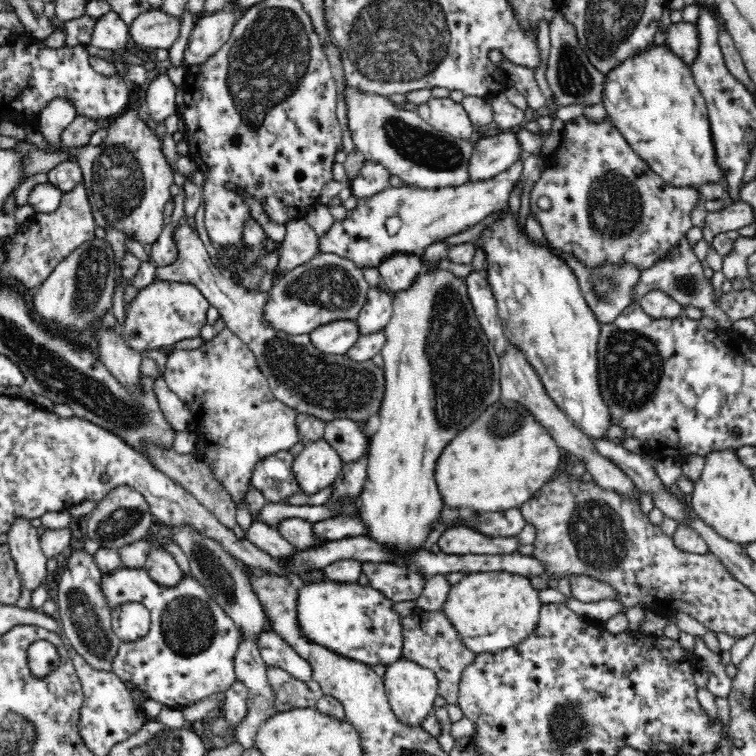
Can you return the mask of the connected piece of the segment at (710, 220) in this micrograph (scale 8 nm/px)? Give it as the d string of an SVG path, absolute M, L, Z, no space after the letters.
M742 200L733 202L732 206L720 211L707 211L705 224L701 228L703 239L708 245L712 245L713 239L720 233L740 230L755 222L753 209Z

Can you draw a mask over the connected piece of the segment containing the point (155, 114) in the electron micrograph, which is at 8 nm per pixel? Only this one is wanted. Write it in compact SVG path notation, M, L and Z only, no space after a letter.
M159 74L150 82L144 96L147 117L151 125L164 122L176 109L176 81Z

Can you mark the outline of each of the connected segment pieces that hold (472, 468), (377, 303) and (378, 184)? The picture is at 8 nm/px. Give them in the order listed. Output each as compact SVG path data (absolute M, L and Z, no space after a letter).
M501 397L445 446L435 462L434 480L444 506L450 509L464 509L471 514L504 513L529 501L560 472L565 460L552 435L526 407Z
M370 288L367 301L362 307L356 320L360 335L374 334L385 330L393 313L393 300L388 292L382 288L374 290Z
M365 161L358 175L351 180L354 196L364 198L374 196L378 191L389 186L390 173L382 165Z

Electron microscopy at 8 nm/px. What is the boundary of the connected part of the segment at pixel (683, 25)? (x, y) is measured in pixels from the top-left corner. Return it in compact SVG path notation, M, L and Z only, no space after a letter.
M676 17L667 30L665 45L687 65L692 64L694 58L698 56L698 29L696 29L696 25Z

